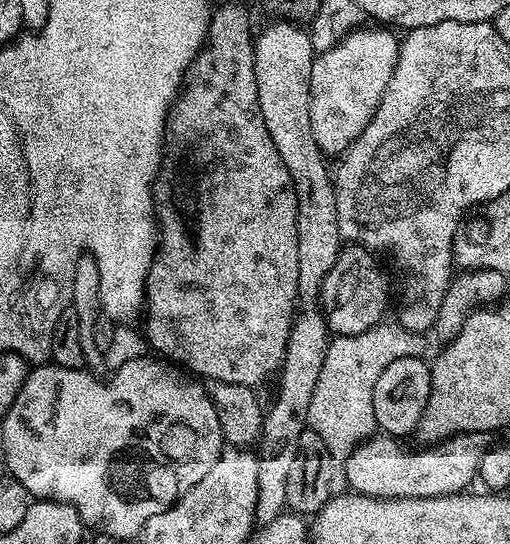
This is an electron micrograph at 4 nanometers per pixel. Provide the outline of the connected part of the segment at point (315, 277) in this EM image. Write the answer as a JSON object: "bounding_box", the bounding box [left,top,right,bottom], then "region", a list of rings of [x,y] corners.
{"bounding_box":[254,22,344,528],"region":[[[270,22],[274,23],[268,24],[262,32],[257,32],[254,41],[254,72],[260,113],[264,117],[268,137],[272,137],[272,145],[276,145],[276,151],[280,153],[288,169],[298,202],[298,301],[294,324],[290,326],[286,356],[283,357],[282,366],[276,375],[278,392],[275,393],[270,408],[269,405],[265,408],[262,434],[256,444],[258,489],[254,522],[259,528],[276,521],[276,517],[280,517],[287,510],[288,469],[292,469],[292,460],[296,458],[300,433],[307,430],[313,390],[316,389],[325,353],[332,340],[332,332],[326,325],[326,316],[319,306],[322,282],[344,250],[332,171],[331,168],[330,171],[326,168],[327,156],[316,145],[316,137],[312,137],[310,82],[316,53],[312,49],[310,33],[305,26],[297,23]]]}

